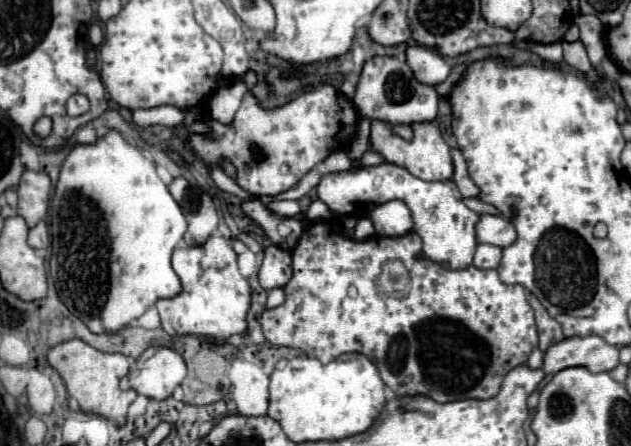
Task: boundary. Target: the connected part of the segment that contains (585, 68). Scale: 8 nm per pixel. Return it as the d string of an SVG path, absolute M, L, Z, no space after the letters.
M561 41L561 43L563 43L563 59L565 59L571 67L583 71L591 83L597 81L597 71L591 67L583 43L581 43L581 41L571 41L571 43L569 43L569 41Z

